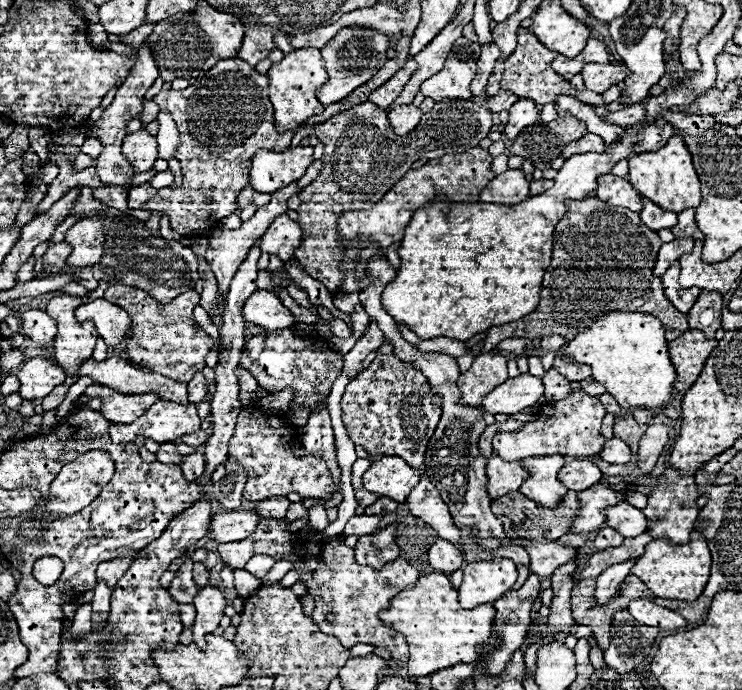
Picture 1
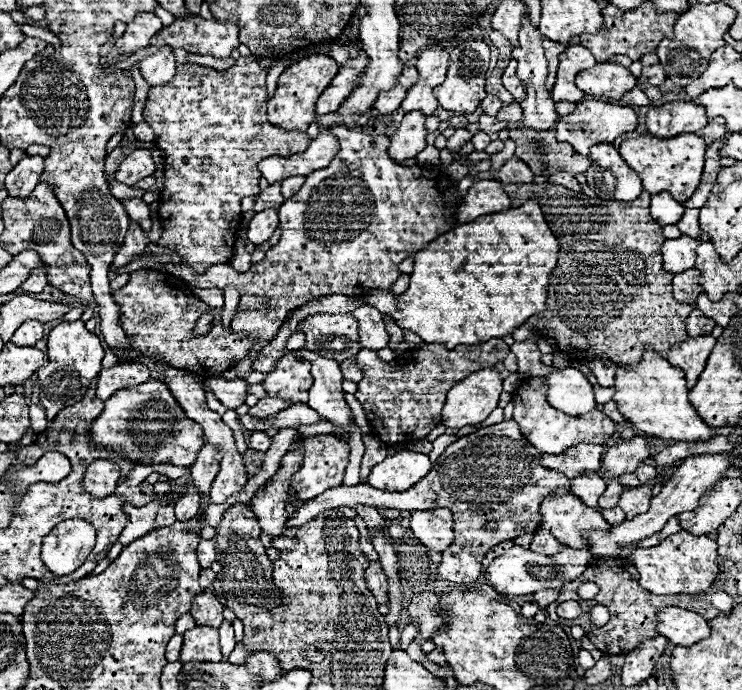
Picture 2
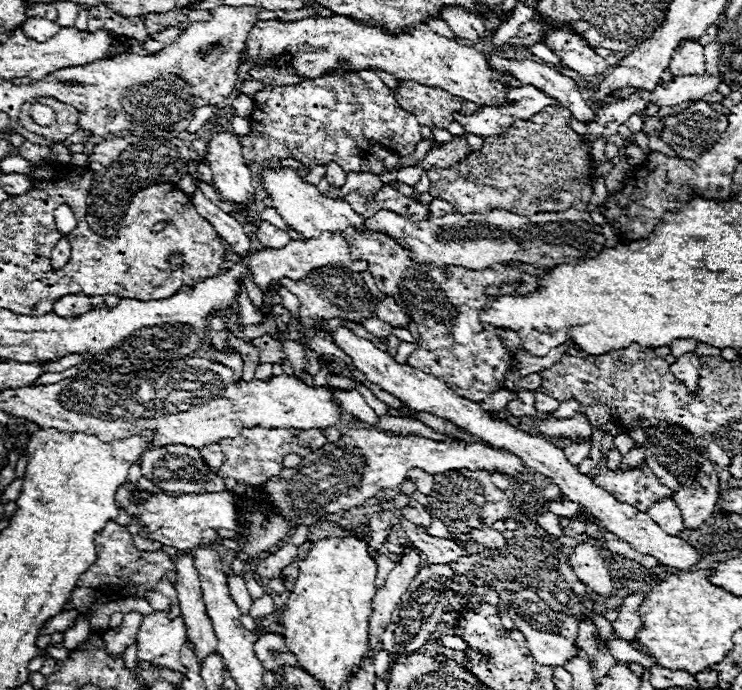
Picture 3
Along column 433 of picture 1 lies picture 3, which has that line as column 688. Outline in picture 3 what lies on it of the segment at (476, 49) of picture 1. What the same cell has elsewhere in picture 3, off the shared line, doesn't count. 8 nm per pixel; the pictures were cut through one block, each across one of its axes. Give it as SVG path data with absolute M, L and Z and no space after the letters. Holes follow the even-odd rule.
M678 76L666 86L656 86L654 92L640 90L640 96L648 102L658 102L660 106L674 106L684 100L698 100L704 94L716 92L722 80L716 76Z

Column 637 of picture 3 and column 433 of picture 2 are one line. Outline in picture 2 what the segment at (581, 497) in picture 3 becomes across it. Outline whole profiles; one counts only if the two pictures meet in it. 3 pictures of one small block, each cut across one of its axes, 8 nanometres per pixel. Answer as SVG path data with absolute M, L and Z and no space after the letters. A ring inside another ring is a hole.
M448 508L414 510L410 518L410 530L426 548L444 552L454 540L452 522L452 512Z

